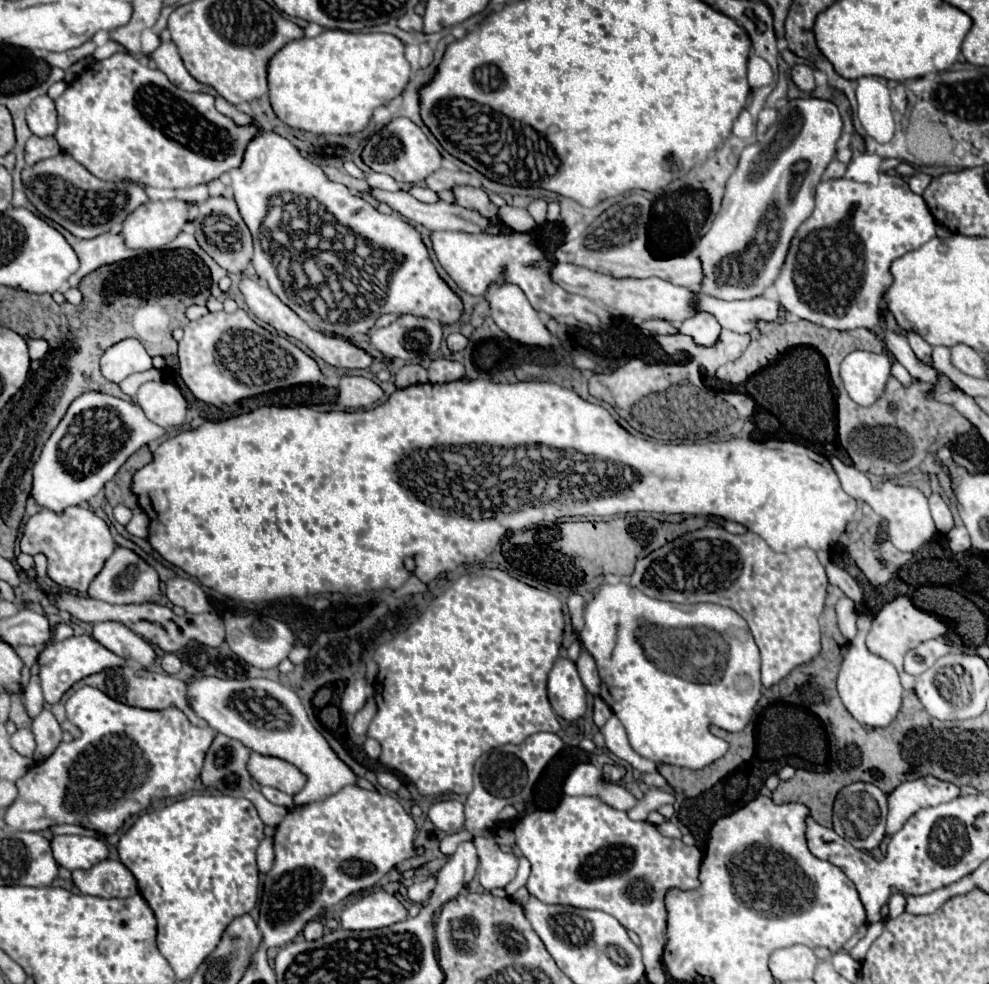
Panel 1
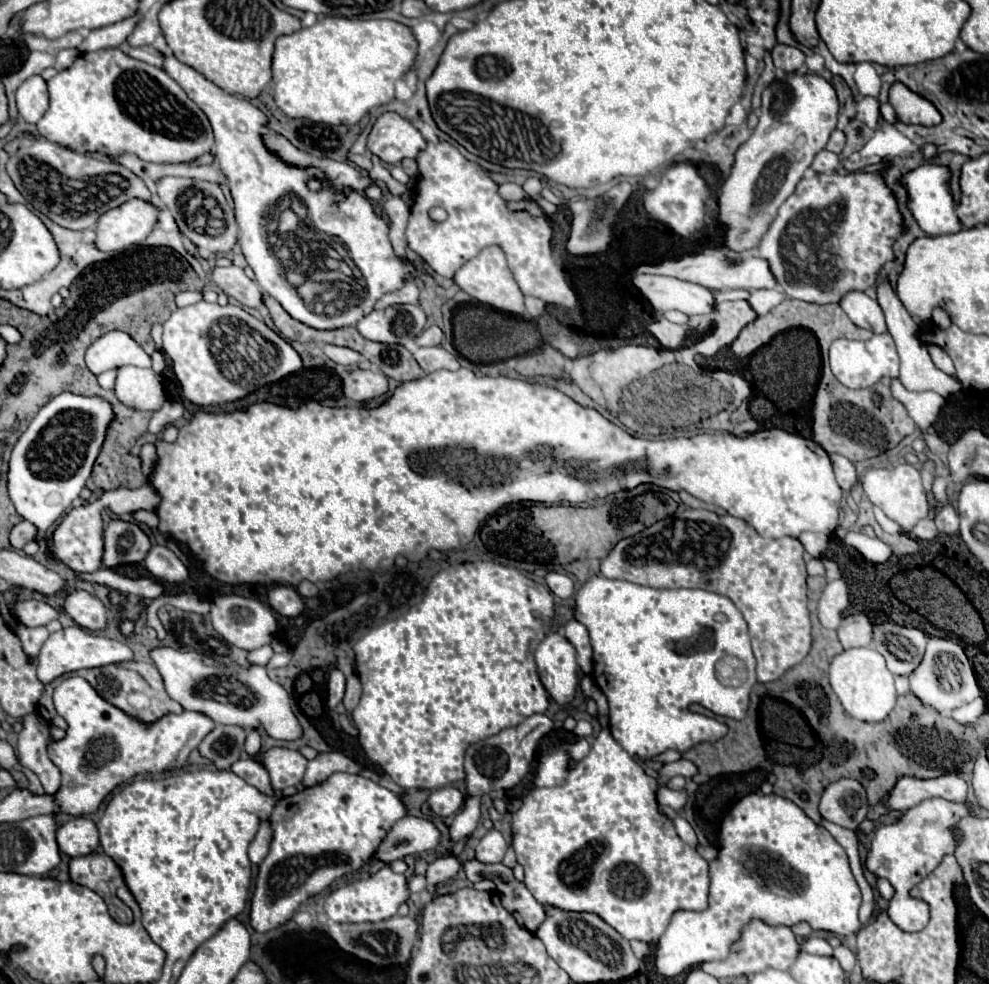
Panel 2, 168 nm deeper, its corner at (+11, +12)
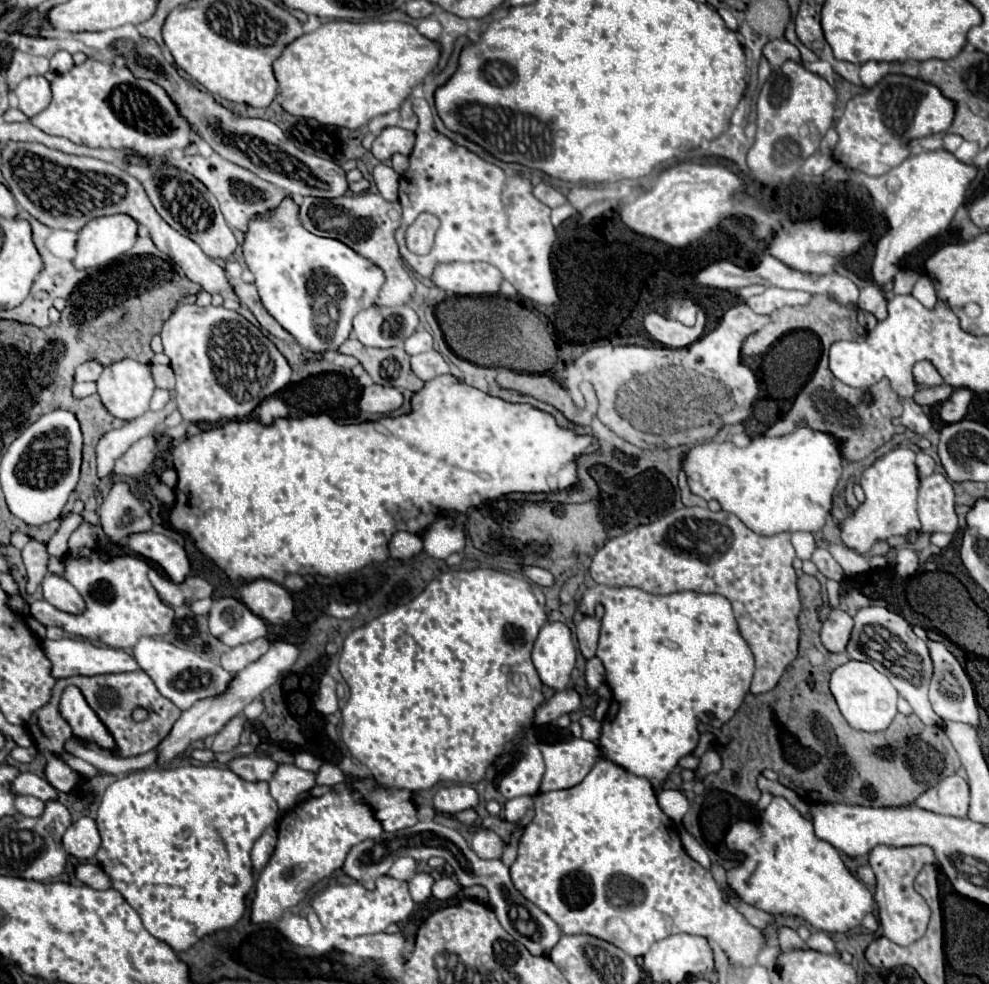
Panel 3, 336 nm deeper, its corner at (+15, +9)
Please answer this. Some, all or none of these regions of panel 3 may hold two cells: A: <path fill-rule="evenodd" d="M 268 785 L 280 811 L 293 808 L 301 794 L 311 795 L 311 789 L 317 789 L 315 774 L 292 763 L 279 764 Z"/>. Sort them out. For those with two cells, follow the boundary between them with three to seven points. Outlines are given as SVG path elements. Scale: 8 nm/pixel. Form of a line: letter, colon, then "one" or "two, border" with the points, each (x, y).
A: one

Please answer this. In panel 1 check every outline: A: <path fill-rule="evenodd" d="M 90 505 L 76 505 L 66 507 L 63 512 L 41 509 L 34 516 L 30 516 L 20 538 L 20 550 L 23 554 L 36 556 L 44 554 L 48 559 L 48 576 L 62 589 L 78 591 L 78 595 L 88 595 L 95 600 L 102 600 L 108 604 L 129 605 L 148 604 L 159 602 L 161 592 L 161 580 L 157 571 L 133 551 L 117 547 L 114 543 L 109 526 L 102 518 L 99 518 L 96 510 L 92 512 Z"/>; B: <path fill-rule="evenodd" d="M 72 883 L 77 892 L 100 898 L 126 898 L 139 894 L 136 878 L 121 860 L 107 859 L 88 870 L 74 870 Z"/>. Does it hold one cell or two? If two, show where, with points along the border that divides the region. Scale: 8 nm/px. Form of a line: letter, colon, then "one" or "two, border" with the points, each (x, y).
A: two, border (116, 546), (103, 563), (99, 572), (88, 584), (87, 594)
B: one

